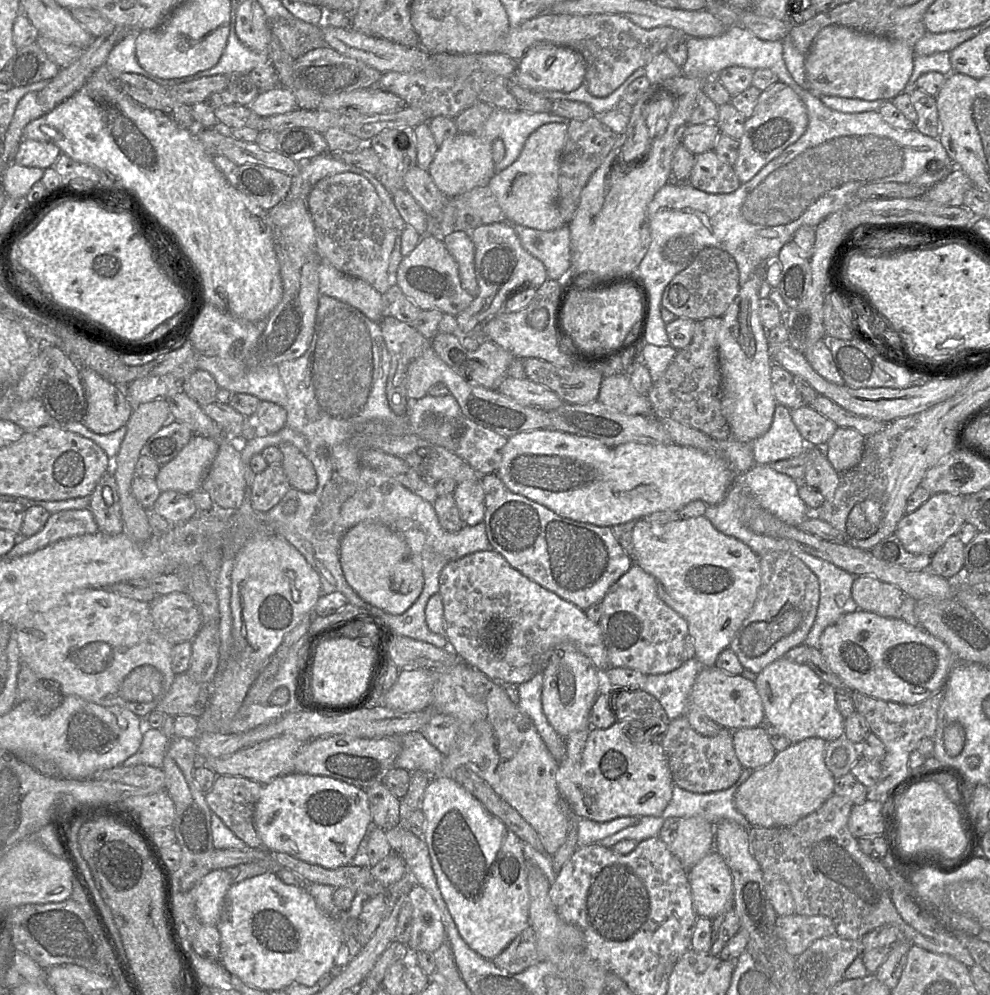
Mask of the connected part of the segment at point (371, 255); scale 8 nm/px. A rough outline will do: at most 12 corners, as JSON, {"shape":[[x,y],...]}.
{"shape":[[327,176],[307,206],[321,259],[381,295],[396,228],[370,182]]}

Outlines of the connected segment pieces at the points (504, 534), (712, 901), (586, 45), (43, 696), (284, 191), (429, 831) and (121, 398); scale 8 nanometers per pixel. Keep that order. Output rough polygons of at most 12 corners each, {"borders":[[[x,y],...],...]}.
{"borders":[[[480,475],[491,550],[585,611],[634,564],[611,527]],[[714,849],[687,872],[698,917],[733,906],[733,878]],[[542,13],[497,41],[521,60],[541,43],[573,48],[604,98],[668,45],[673,27],[619,15]],[[21,664],[16,704],[46,716],[62,703],[58,684]],[[262,165],[238,167],[238,189],[269,211],[292,177]],[[465,788],[421,811],[458,932],[493,960],[530,925],[523,843]],[[87,367],[82,421],[99,435],[125,426],[133,408],[116,386]]]}

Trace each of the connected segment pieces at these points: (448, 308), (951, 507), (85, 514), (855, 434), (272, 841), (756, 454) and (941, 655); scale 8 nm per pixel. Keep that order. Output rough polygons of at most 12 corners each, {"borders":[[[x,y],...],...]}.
{"borders":[[[422,235],[396,284],[421,310],[457,316],[474,299],[443,241]],[[938,493],[899,521],[912,554],[934,555],[966,523],[964,497]],[[89,508],[50,514],[33,536],[18,538],[7,558],[63,539],[94,534]],[[838,427],[824,453],[839,473],[861,460],[865,437]],[[299,773],[262,785],[263,848],[350,864],[372,821],[366,790]],[[775,408],[751,442],[759,465],[797,457],[807,446],[791,410]],[[862,610],[819,651],[848,691],[906,705],[960,662],[921,626]]]}

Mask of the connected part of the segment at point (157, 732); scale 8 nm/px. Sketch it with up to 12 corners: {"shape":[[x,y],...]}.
{"shape":[[145,727],[140,747],[121,765],[162,769],[170,740]]}

